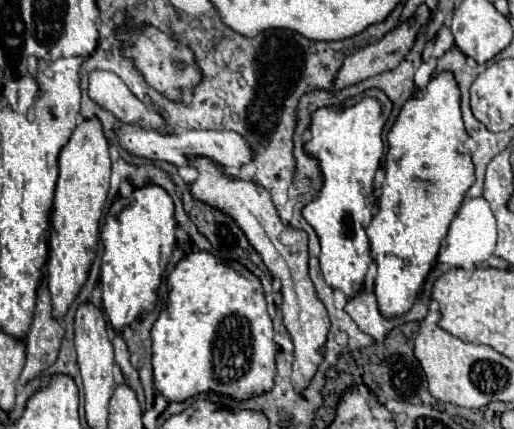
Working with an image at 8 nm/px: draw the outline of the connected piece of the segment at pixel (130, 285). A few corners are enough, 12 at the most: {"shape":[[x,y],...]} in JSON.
{"shape":[[140,188],[100,234],[102,308],[122,332],[156,304],[174,202]]}

